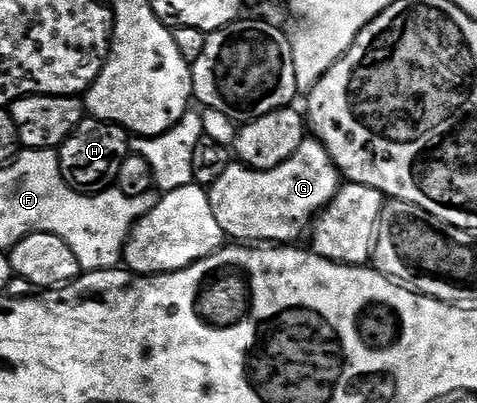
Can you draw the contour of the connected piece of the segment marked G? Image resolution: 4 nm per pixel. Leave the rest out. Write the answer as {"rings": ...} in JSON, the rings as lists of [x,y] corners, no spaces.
{"rings":[[[306,139],[287,163],[279,163],[274,169],[229,165],[207,192],[211,211],[215,211],[226,238],[237,243],[297,243],[338,188],[339,174],[331,155],[320,141]]]}

